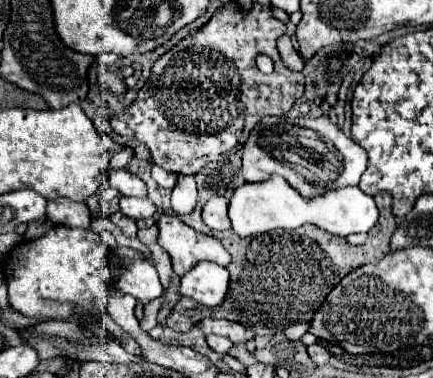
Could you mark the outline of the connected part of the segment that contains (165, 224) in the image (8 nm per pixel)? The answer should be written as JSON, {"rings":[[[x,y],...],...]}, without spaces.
{"rings":[[[162,214],[156,220],[156,226],[158,226],[156,242],[170,254],[172,268],[180,278],[202,260],[228,266],[230,254],[216,238],[196,232],[176,216]]]}

